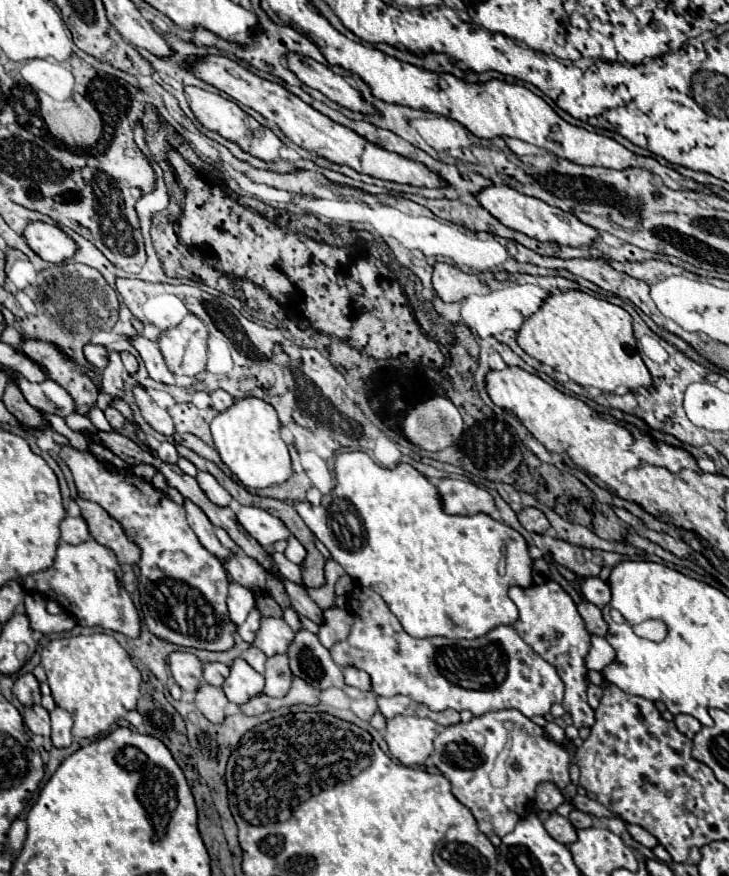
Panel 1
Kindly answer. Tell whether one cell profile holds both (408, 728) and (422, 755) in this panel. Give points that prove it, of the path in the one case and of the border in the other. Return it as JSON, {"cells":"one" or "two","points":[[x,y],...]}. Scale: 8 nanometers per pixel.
{"cells":"one","points":[[413,742]]}

